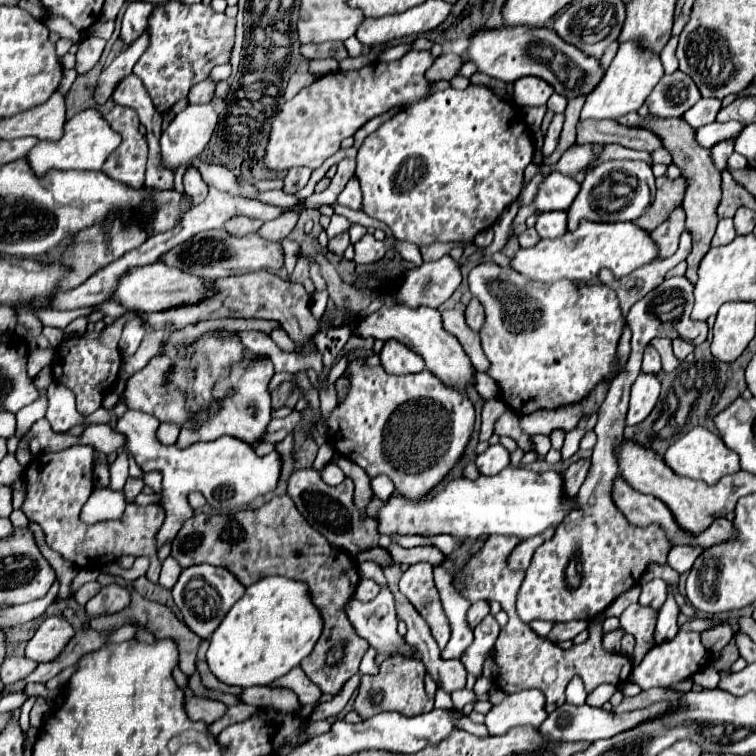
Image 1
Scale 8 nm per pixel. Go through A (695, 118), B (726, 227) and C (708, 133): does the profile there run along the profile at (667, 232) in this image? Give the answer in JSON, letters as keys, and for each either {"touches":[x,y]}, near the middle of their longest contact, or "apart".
{"A":"apart","B":"apart","C":"apart"}

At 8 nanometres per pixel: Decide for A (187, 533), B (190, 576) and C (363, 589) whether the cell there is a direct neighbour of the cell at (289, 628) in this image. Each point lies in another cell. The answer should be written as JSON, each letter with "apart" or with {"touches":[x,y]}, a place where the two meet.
{"A":{"touches":[312,600]},"B":{"touches":[228,611]},"C":"apart"}

